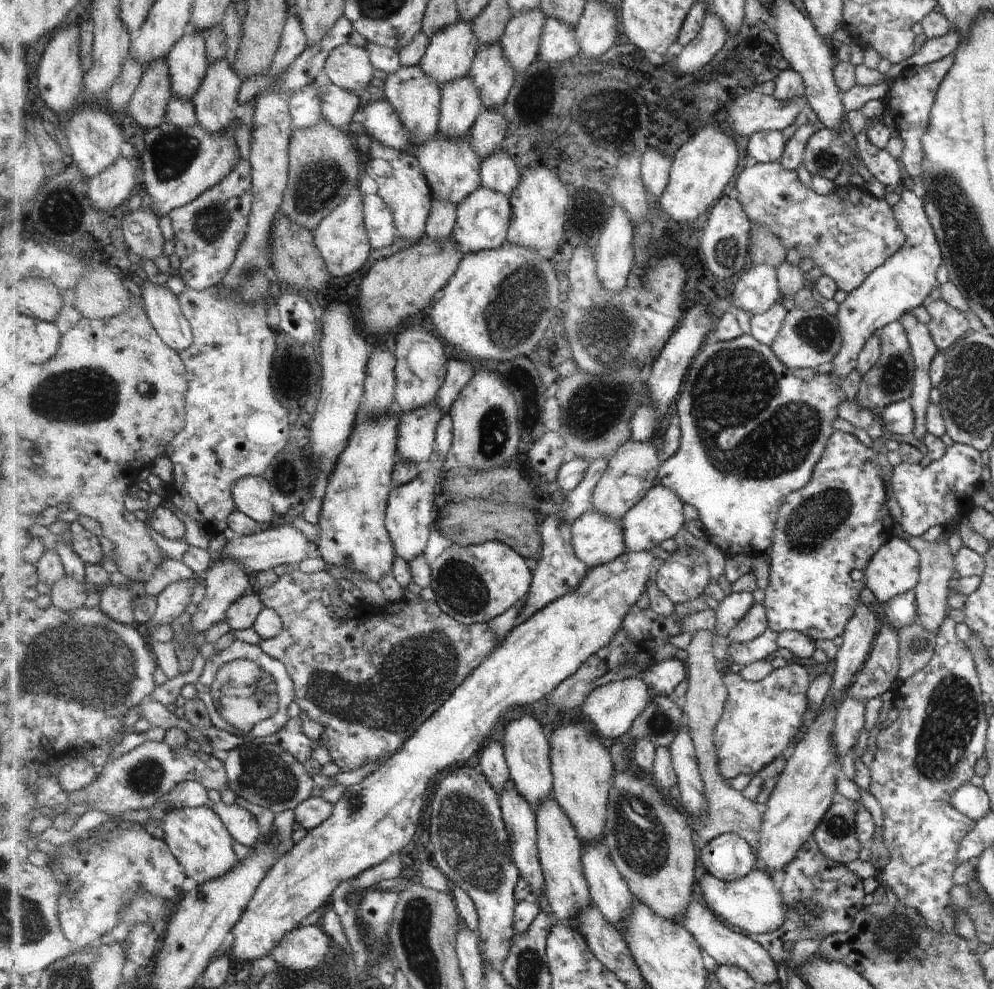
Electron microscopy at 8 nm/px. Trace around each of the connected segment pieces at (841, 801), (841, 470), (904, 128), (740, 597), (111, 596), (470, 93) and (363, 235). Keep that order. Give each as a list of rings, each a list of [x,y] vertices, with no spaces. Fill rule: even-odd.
[[[836,795],[816,833],[811,836],[819,852],[833,862],[846,864],[858,858],[861,847],[856,839],[857,804],[859,801]]]
[[[834,432],[812,471],[812,480],[785,498],[777,518],[776,533],[769,552],[770,579],[764,590],[763,602],[768,614],[769,629],[778,633],[798,631],[811,642],[833,641],[833,638],[844,633],[849,618],[853,617],[860,592],[865,588],[861,581],[851,580],[849,573],[865,570],[868,559],[890,540],[890,521],[876,452],[865,448],[852,434]]]
[[[949,54],[941,60],[925,64],[923,66],[904,65],[901,70],[893,75],[889,82],[889,90],[883,98],[880,99],[883,105],[883,112],[891,115],[895,130],[903,144],[901,156],[897,159],[903,164],[907,175],[913,180],[919,180],[921,176],[921,166],[923,166],[923,150],[921,149],[921,138],[925,134],[928,124],[928,118],[933,104],[935,92],[949,72],[953,64],[953,56]]]
[[[751,592],[731,593],[720,602],[718,610],[713,614],[715,634],[729,639],[729,632],[737,628],[753,609],[755,598]]]
[[[109,584],[104,588],[99,608],[113,618],[115,622],[121,622],[125,626],[135,626],[136,618],[133,614],[133,600],[136,598],[133,590],[125,588],[124,585],[112,586]]]
[[[465,77],[442,86],[438,134],[443,138],[468,138],[485,108],[473,78]]]
[[[355,190],[313,232],[316,246],[321,252],[321,257],[325,260],[328,270],[333,277],[342,278],[355,274],[355,272],[360,272],[361,268],[365,266],[365,262],[369,260],[369,256],[371,256],[371,250],[373,250],[372,243],[369,240],[364,224],[364,199],[363,192]]]

